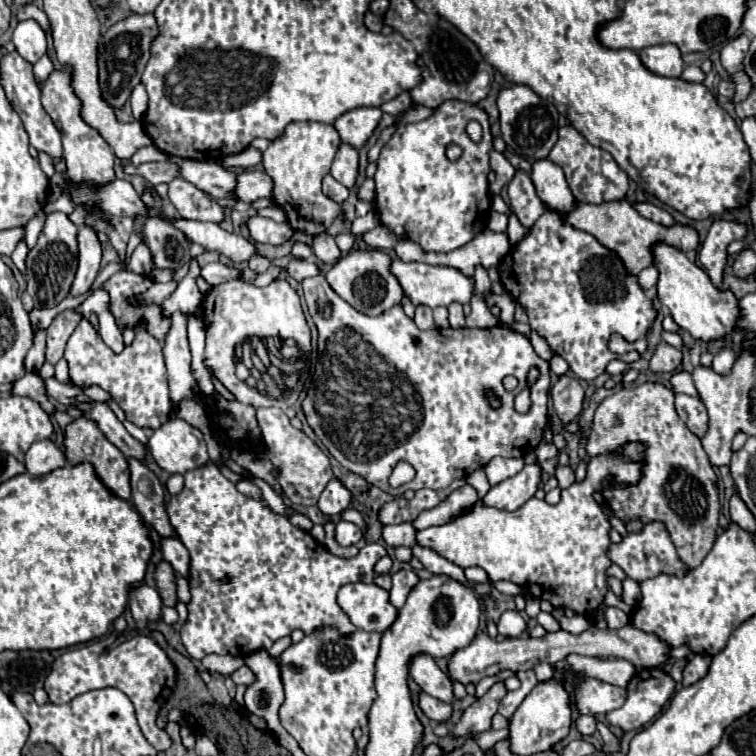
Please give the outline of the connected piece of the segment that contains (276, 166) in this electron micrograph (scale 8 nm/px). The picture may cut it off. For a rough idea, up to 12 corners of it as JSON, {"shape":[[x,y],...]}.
{"shape":[[290,122],[262,152],[294,230],[328,230],[322,194],[340,142],[332,124]]}

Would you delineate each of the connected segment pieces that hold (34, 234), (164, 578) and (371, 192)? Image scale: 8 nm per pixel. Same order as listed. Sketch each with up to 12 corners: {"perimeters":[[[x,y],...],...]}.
{"perimeters":[[[38,212],[30,224],[26,224],[26,246],[36,246],[42,232],[46,214]],[[166,560],[156,568],[164,606],[176,608],[176,572]],[[366,178],[359,187],[358,198],[374,199],[376,186],[373,178]]]}

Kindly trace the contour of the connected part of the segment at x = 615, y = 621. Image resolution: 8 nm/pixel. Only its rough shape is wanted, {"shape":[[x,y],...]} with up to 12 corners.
{"shape":[[604,608],[610,629],[622,628],[630,620],[620,608]]}

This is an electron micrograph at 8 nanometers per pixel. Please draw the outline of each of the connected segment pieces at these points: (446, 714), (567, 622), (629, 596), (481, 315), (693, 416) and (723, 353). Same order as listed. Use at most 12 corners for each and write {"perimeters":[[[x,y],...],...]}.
{"perimeters":[[[420,692],[420,710],[436,722],[446,722],[452,706]],[[560,608],[552,616],[560,622],[562,630],[582,634],[592,626],[584,616],[562,616]],[[626,578],[622,600],[636,606],[642,598],[640,586]],[[476,294],[466,316],[468,328],[492,328],[498,320],[490,314],[484,294]],[[676,394],[676,412],[696,436],[706,434],[704,404]],[[730,346],[714,356],[712,368],[718,374],[732,370],[734,356]]]}

